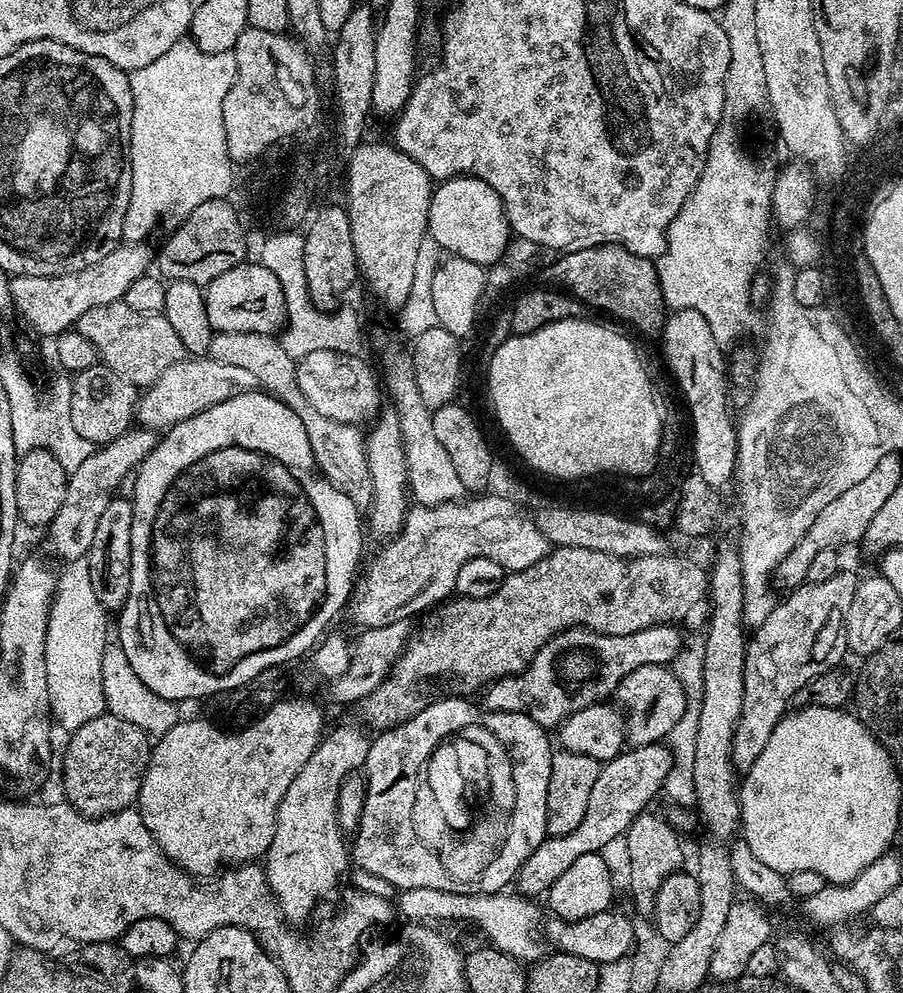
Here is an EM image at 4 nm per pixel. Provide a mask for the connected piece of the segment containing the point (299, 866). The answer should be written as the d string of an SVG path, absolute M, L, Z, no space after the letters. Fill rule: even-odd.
M336 728L330 732L310 754L310 762L294 774L294 782L290 782L290 790L286 790L278 806L274 838L262 860L268 889L280 905L280 913L296 926L315 910L320 896L326 895L350 868L350 848L340 833L336 807L340 804L344 779L355 768L363 769L370 740L356 728Z

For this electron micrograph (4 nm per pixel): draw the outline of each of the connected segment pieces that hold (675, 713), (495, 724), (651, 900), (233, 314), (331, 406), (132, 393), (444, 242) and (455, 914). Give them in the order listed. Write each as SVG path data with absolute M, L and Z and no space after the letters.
M662 664L638 666L638 670L626 674L615 690L614 700L622 709L627 743L634 748L667 741L670 730L688 709L688 699L675 672Z
M491 712L484 716L483 725L495 730L502 738L502 746L512 760L517 763L515 768L515 783L518 793L513 834L509 836L508 844L516 844L520 840L520 860L526 862L534 850L548 836L546 830L546 790L550 786L550 766L554 744L548 741L549 733L538 722L526 718L526 714L510 714L509 712Z
M645 810L636 816L624 833L622 844L628 847L628 888L632 891L632 900L638 911L651 913L662 882L681 871L684 848L680 845L680 836L681 833L663 815L655 816L652 810Z
M245 262L218 274L203 289L206 313L213 333L253 332L267 336L279 333L288 319L283 288L261 262Z
M334 350L311 351L297 359L296 381L298 390L302 390L302 398L306 398L306 402L318 410L318 414L334 418L334 422L339 424L364 426L375 421L382 408L382 384L377 373L375 376L371 366L362 359L359 355Z
M102 362L71 377L70 414L77 425L88 424L86 437L96 446L113 442L120 434L131 429L136 415L138 390L122 374L114 374Z
M454 176L437 183L428 211L427 235L432 236L445 253L491 266L507 250L510 239L504 203L490 186L486 186L486 182L473 176Z
M406 889L399 893L398 912L408 922L436 922L432 920L469 920L488 935L487 943L510 954L521 962L535 962L545 955L542 943L542 917L535 899L519 894L507 896L507 891L492 892L488 896L467 896L447 893L446 890Z

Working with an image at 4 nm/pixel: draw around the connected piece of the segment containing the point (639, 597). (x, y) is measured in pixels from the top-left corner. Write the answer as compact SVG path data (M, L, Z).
M553 547L534 566L521 572L508 572L502 586L498 586L490 598L452 598L441 603L427 617L424 629L409 639L404 653L389 668L388 677L364 697L364 720L375 730L393 728L422 711L427 704L449 694L456 698L471 697L471 692L479 693L494 680L525 671L538 649L568 628L589 628L607 636L621 636L659 624L675 625L680 622L676 620L699 606L707 590L708 572L684 556L665 554L625 559L598 550Z

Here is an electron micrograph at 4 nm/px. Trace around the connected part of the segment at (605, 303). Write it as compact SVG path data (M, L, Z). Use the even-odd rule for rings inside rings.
M600 244L598 247L567 251L538 272L536 280L543 287L570 291L587 307L604 310L632 324L646 336L659 337L663 333L668 307L656 265L649 257L636 255L620 244Z

